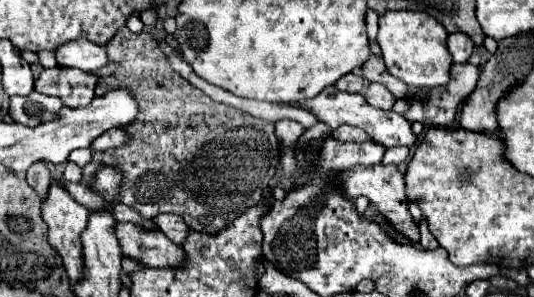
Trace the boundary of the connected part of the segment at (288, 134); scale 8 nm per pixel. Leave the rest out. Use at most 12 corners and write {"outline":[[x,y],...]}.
{"outline":[[278,120],[276,138],[292,146],[304,126],[296,120]]}

